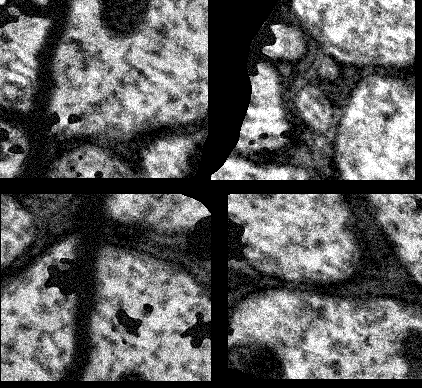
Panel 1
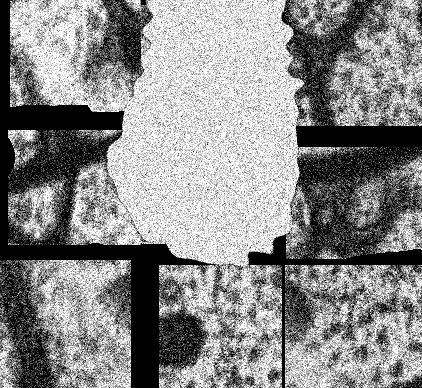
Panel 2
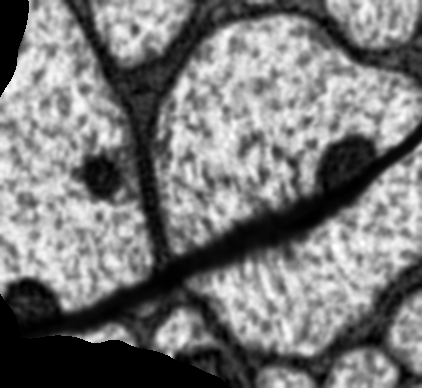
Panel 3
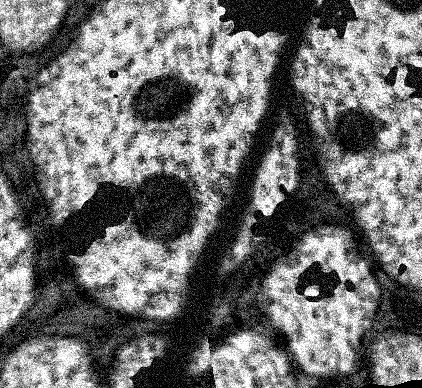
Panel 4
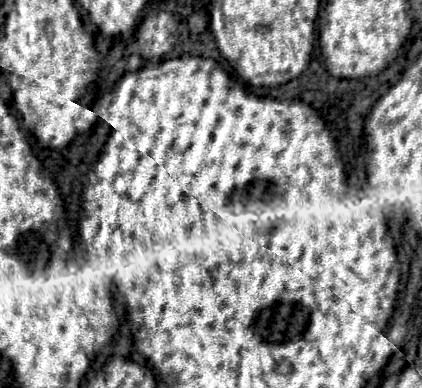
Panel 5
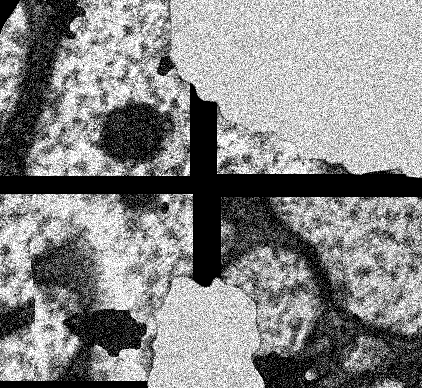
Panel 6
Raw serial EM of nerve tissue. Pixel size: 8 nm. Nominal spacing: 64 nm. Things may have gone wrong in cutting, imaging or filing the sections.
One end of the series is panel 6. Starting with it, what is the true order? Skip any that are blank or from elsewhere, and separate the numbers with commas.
6, 3, 5, 2, 1, 4

